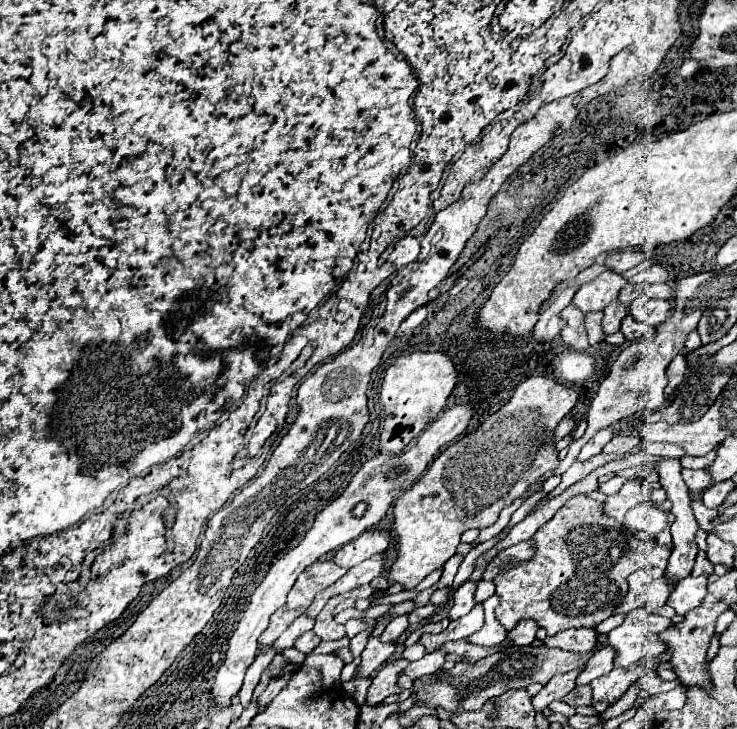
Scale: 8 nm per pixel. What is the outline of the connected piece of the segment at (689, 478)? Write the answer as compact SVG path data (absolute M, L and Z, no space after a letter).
M684 470L682 472L686 486L692 492L704 492L706 488L710 488L714 482L710 480L710 474L706 470Z

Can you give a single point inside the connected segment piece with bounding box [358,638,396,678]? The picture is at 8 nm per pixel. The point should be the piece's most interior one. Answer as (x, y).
(377, 652)

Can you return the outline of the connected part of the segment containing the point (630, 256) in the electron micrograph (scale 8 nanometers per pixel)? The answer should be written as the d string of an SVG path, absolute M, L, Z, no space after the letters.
M626 250L626 252L614 252L614 254L608 254L604 258L604 266L618 272L618 274L624 274L626 270L634 268L636 264L640 264L642 260L646 258L644 252L640 250Z

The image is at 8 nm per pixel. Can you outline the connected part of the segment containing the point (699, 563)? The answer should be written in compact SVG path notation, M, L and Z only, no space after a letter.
M698 552L698 556L696 556L696 564L694 564L694 570L692 570L692 576L712 574L712 572L714 572L714 566L712 566L710 560L706 558L706 552Z

